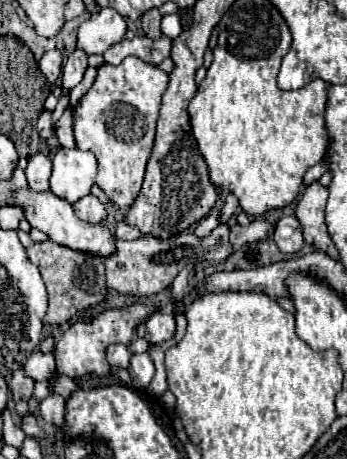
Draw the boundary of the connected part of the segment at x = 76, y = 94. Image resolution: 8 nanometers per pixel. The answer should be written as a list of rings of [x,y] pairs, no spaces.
[[[86,74],[84,76],[84,80],[70,92],[70,106],[72,108],[76,108],[76,104],[82,100],[82,96],[90,90],[90,86],[92,86],[92,82],[96,80],[96,74]]]

